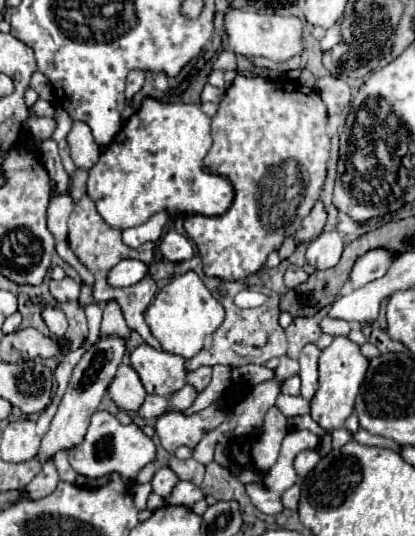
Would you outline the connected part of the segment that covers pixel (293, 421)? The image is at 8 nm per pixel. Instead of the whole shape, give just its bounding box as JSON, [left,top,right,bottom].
[288,414,324,436]

